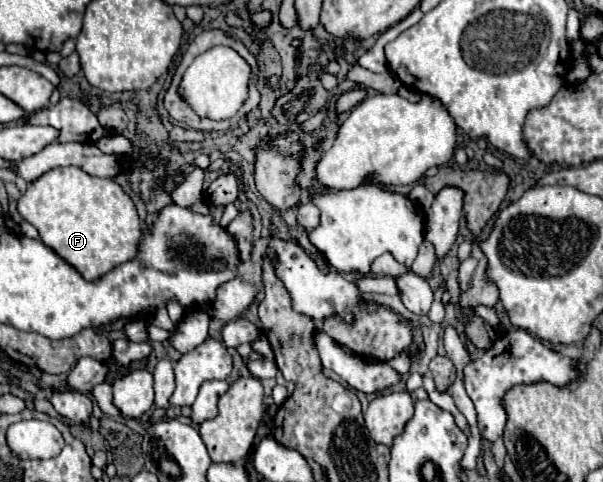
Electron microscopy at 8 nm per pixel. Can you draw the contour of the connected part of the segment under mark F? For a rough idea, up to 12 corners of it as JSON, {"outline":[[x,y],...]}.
{"outline":[[74,166],[30,182],[18,212],[86,280],[136,256],[136,206]]}

